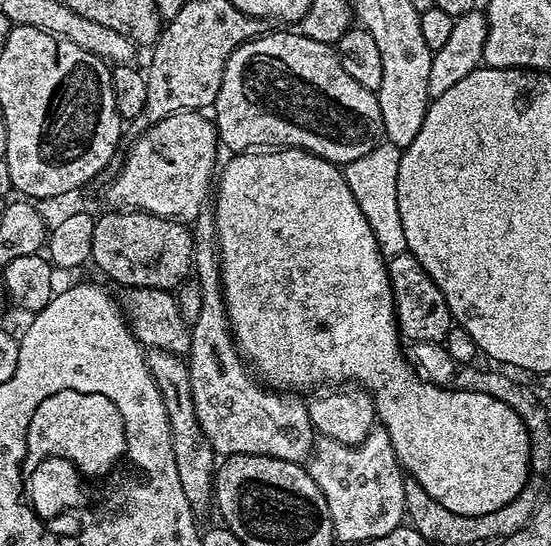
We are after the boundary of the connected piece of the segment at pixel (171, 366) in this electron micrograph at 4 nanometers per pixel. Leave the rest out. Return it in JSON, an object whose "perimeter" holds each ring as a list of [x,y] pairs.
{"perimeter":[[[153,348],[146,353],[145,362],[149,365],[151,376],[167,408],[167,420],[173,437],[175,468],[179,472],[179,484],[183,488],[183,496],[187,496],[187,504],[191,504],[194,515],[202,516],[201,514],[211,510],[215,502],[215,455],[197,426],[193,389],[189,383],[186,359],[182,355]]]}

